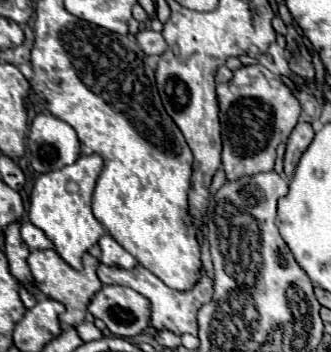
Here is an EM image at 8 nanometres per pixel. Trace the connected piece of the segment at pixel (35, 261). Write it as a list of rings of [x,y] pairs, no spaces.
[[[33,250],[27,258],[27,264],[31,268],[31,276],[33,276],[33,284],[35,288],[45,294],[51,300],[63,302],[65,312],[59,316],[59,322],[63,326],[79,326],[81,322],[85,322],[85,314],[87,314],[87,304],[91,300],[91,296],[101,288],[101,282],[97,278],[97,259],[89,253],[85,253],[83,258],[83,270],[77,272],[73,270],[69,264],[63,262],[63,258],[55,252],[55,250]]]

